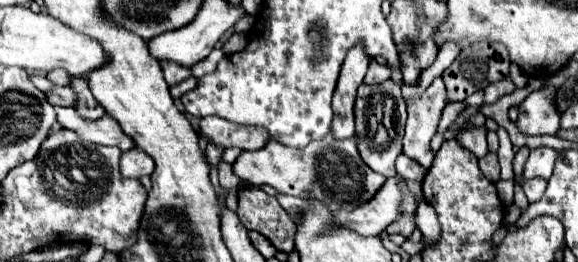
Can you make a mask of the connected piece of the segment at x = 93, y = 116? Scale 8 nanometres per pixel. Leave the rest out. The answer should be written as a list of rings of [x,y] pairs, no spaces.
[[[75,76],[73,78],[73,90],[77,92],[77,106],[75,110],[85,118],[85,120],[97,120],[101,116],[105,116],[103,106],[93,98],[93,94],[89,92],[87,80],[83,76]]]

